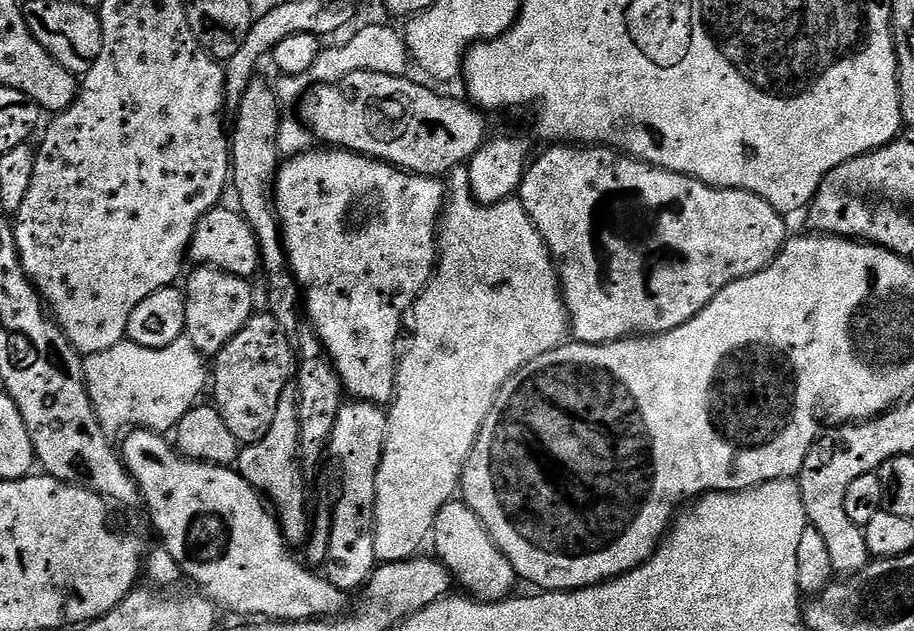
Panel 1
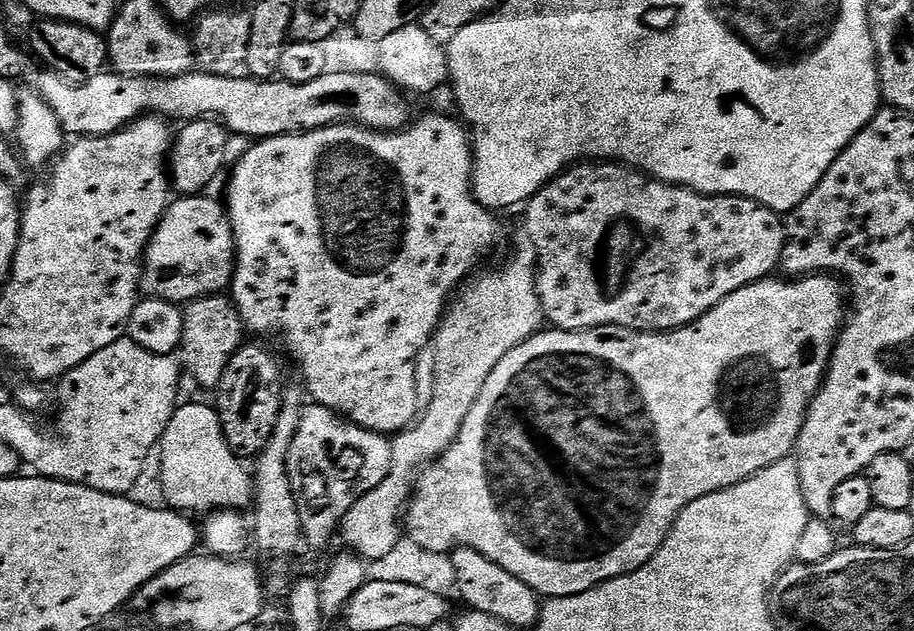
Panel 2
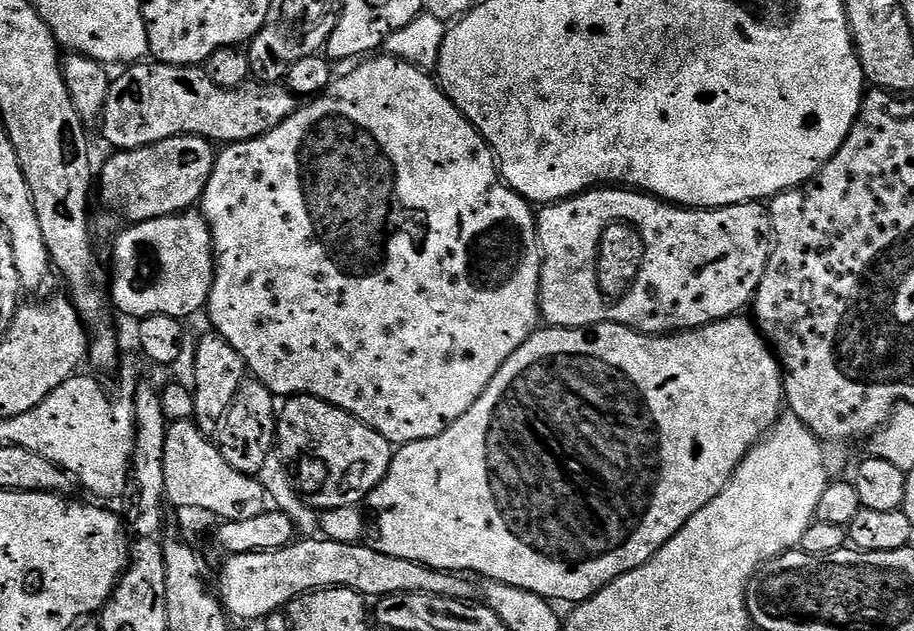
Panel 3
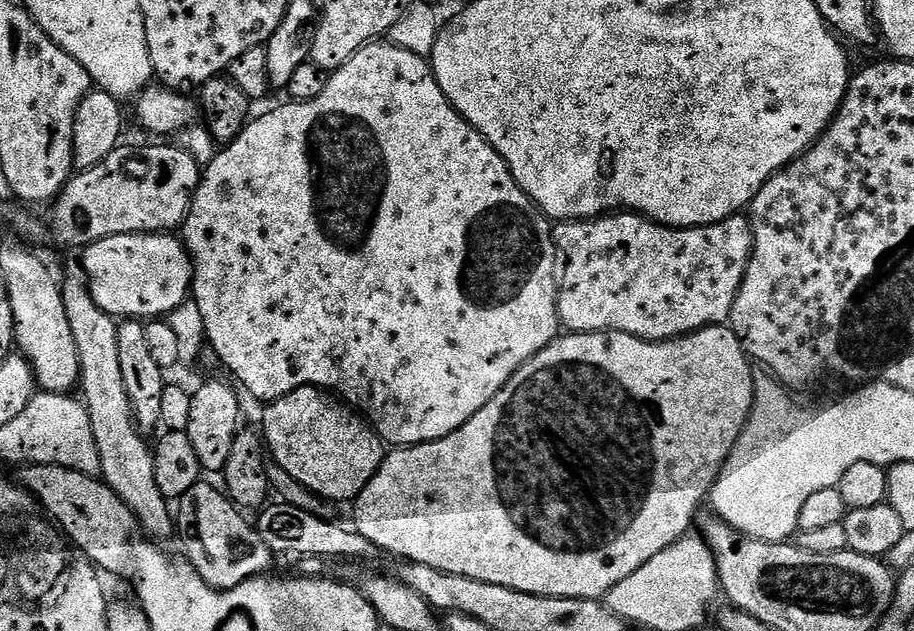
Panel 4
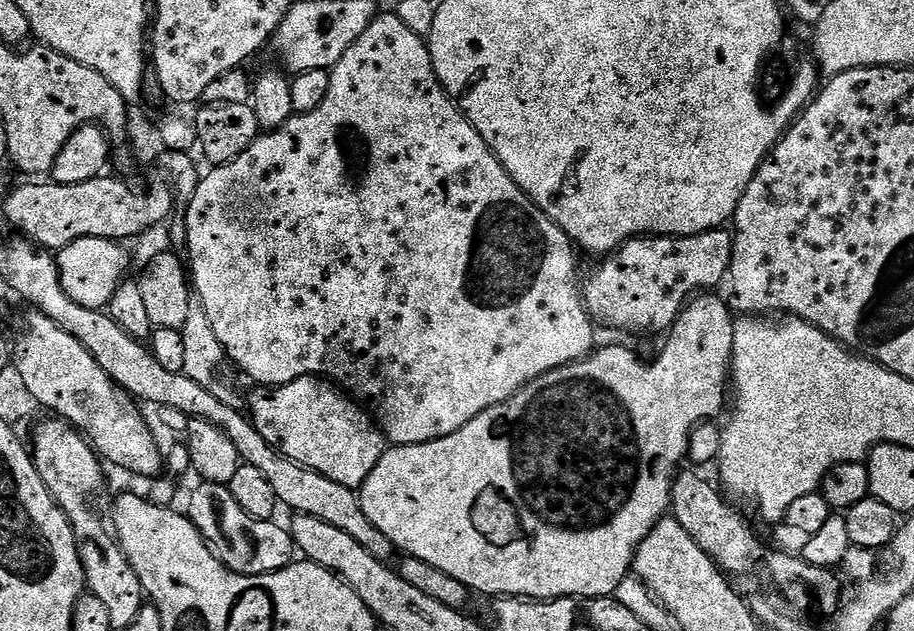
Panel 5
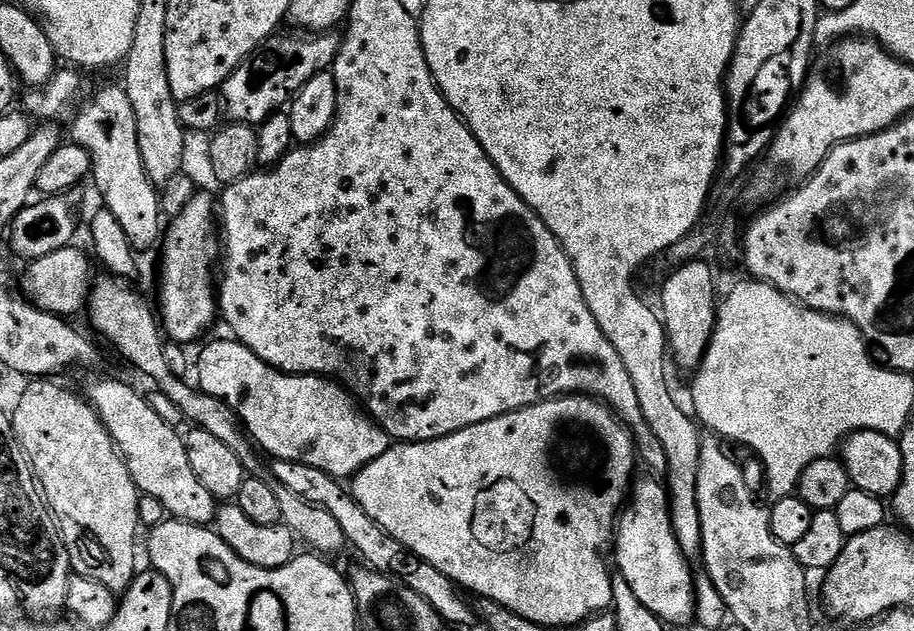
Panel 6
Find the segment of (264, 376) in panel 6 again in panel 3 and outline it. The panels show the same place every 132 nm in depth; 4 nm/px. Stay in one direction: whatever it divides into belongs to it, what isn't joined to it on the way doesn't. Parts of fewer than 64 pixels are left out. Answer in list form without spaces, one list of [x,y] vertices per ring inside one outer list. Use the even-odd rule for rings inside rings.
[[[313,396],[283,401],[276,422],[276,443],[305,502],[326,512],[363,505],[378,482],[386,478],[394,455],[394,445],[382,434],[346,410]]]

